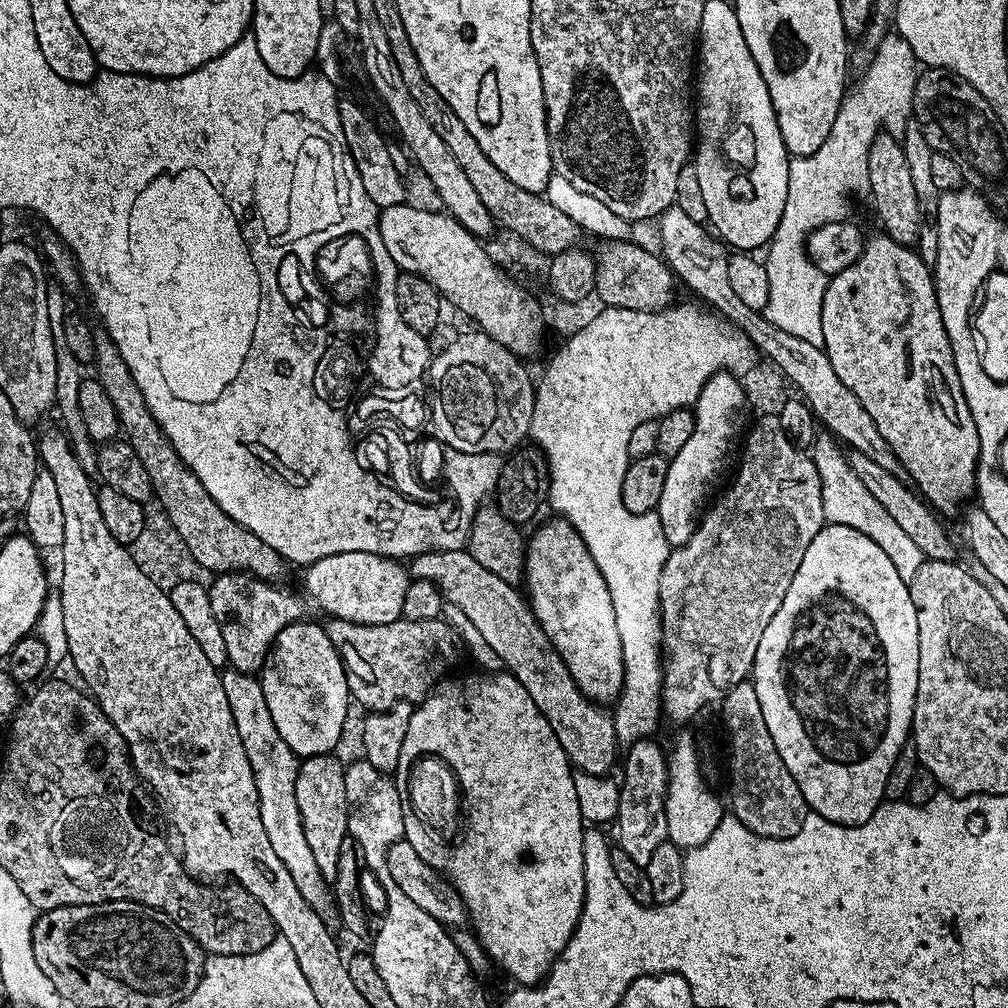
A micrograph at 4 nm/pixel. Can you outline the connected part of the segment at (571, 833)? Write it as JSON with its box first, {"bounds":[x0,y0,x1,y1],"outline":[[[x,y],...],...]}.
{"bounds":[394,670,586,986],"outline":[[[492,670],[487,674],[480,674],[484,676],[460,676],[457,680],[452,680],[453,678],[444,678],[437,683],[436,687],[432,689],[431,692],[428,693],[426,699],[419,701],[412,709],[412,717],[410,718],[410,722],[406,726],[406,742],[402,742],[402,754],[398,754],[398,766],[396,767],[396,771],[394,773],[394,779],[396,781],[396,789],[403,794],[406,790],[406,773],[409,771],[409,765],[413,758],[418,758],[419,756],[424,756],[426,753],[435,753],[438,755],[439,759],[447,765],[448,768],[453,768],[454,770],[459,771],[460,777],[462,777],[462,782],[460,783],[460,791],[462,793],[462,804],[466,809],[466,831],[463,833],[464,841],[461,842],[460,845],[457,846],[456,849],[451,852],[448,848],[428,848],[428,844],[424,840],[420,840],[420,836],[427,837],[429,835],[429,830],[426,825],[422,822],[418,822],[418,814],[414,814],[414,806],[410,806],[410,798],[406,798],[402,795],[402,818],[404,819],[404,835],[403,839],[406,839],[410,842],[411,846],[414,846],[416,851],[420,852],[421,858],[430,864],[430,866],[436,869],[437,872],[443,874],[449,883],[452,885],[455,892],[461,896],[464,900],[464,904],[467,908],[468,915],[470,917],[471,927],[474,929],[474,933],[476,939],[479,940],[481,947],[484,948],[486,955],[489,956],[493,965],[497,969],[505,968],[506,971],[509,972],[510,975],[516,979],[515,983],[520,986],[535,986],[540,983],[541,980],[544,979],[545,976],[548,975],[548,969],[552,967],[552,964],[556,961],[557,956],[559,956],[560,951],[564,949],[566,946],[566,942],[570,940],[572,935],[574,934],[574,930],[578,926],[578,918],[582,914],[582,906],[584,905],[584,875],[582,874],[582,838],[584,837],[584,830],[586,827],[586,823],[582,814],[579,812],[578,806],[578,797],[575,793],[574,788],[574,778],[573,773],[574,769],[572,766],[572,761],[568,759],[568,755],[566,754],[566,750],[562,750],[562,742],[558,742],[558,738],[554,734],[554,730],[550,726],[550,722],[546,722],[546,718],[542,714],[542,710],[538,710],[538,706],[534,706],[534,698],[530,698],[530,694],[526,694],[526,686],[522,686],[522,682],[518,682],[511,676],[507,671],[504,670]]]}

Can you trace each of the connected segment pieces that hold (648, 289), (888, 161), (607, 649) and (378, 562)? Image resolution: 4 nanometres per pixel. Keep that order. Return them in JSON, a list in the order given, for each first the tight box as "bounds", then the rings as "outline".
[{"bounds":[596,239,678,312],"outline":[[[631,239],[613,240],[605,243],[596,258],[596,291],[600,296],[600,304],[622,310],[638,310],[639,312],[659,312],[673,303],[672,287],[678,281],[672,274],[663,255],[651,252],[640,244],[632,244]]]},{"bounds":[867,134,920,245],"outline":[[[881,134],[870,146],[867,191],[872,192],[872,204],[884,227],[881,228],[883,235],[899,244],[915,245],[920,238],[918,194],[914,194],[914,182],[910,179],[910,166],[906,162],[903,143],[895,135]]]},{"bounds":[522,519,624,705],"outline":[[[551,519],[526,544],[522,584],[528,605],[554,650],[566,662],[566,670],[570,670],[578,690],[593,704],[615,705],[624,681],[624,663],[622,638],[618,638],[618,622],[614,620],[614,602],[610,602],[606,578],[602,578],[598,562],[594,562],[582,534],[574,530],[571,522]]]},{"bounds":[304,552,410,624],"outline":[[[343,552],[330,554],[318,562],[307,565],[304,572],[304,592],[312,599],[316,608],[325,612],[325,617],[359,624],[385,624],[402,617],[402,601],[406,598],[406,590],[410,583],[410,572],[399,564],[399,559],[391,555],[379,556],[373,552]]]}]

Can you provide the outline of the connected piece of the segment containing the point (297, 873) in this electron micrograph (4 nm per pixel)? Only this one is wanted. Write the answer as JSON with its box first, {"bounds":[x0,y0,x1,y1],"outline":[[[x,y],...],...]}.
{"bounds":[220,670,334,921],"outline":[[[235,670],[221,671],[220,677],[222,690],[226,690],[226,702],[230,702],[230,710],[234,714],[234,726],[238,726],[238,738],[242,738],[246,758],[250,758],[250,770],[254,770],[254,786],[258,786],[258,802],[266,838],[270,838],[270,846],[274,846],[282,866],[290,870],[290,878],[294,878],[294,886],[298,886],[302,898],[306,898],[306,902],[324,921],[331,921],[331,916],[332,919],[334,916],[334,896],[329,881],[324,879],[322,870],[318,870],[318,862],[314,862],[314,854],[306,843],[306,830],[302,830],[302,814],[294,794],[298,758],[290,746],[286,746],[282,734],[278,734],[274,718],[270,718],[266,694],[262,694],[259,679]]]}

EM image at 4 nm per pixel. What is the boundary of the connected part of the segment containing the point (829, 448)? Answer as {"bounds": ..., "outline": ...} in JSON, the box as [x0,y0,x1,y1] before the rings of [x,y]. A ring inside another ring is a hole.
{"bounds":[810,434,924,580],"outline":[[[820,434],[812,441],[810,455],[822,486],[822,514],[825,521],[838,526],[850,526],[866,534],[866,538],[878,542],[878,546],[886,550],[886,558],[894,562],[894,570],[898,570],[901,578],[912,580],[918,566],[924,563],[924,556],[918,546],[914,546],[914,541],[898,527],[898,522],[894,522],[894,518],[882,510],[882,505],[876,501],[874,494],[862,486],[862,478],[854,474],[845,449],[831,435]]]}

